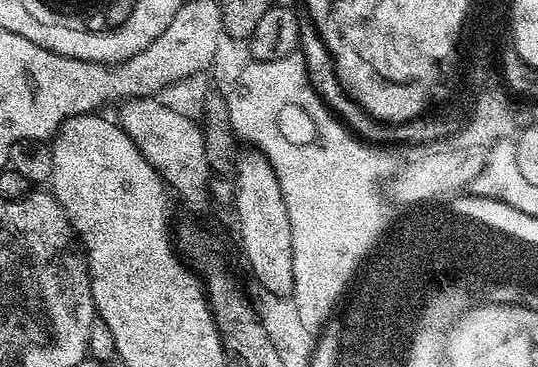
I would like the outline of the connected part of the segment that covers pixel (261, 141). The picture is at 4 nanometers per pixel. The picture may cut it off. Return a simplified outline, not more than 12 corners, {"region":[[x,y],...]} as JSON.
{"region":[[300,50],[227,91],[291,217],[295,319],[323,327],[385,231],[388,150]]}

